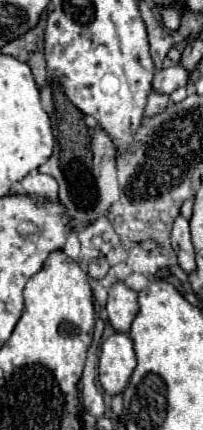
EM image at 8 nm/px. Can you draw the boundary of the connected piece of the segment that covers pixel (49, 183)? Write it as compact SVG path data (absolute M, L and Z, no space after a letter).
M31 171L23 181L21 181L23 189L27 193L35 193L35 195L43 195L47 199L57 199L57 181L51 175L43 175L39 171Z

